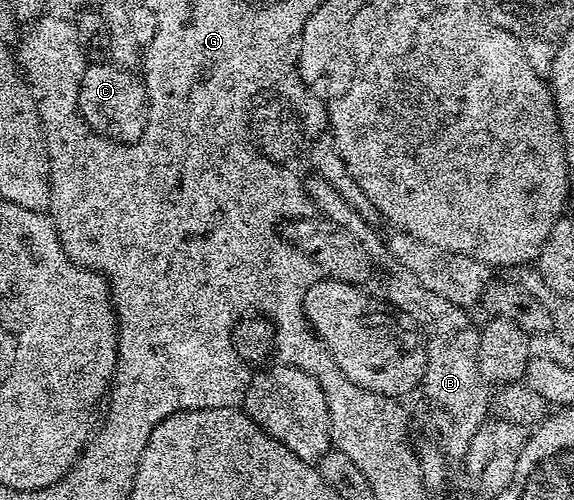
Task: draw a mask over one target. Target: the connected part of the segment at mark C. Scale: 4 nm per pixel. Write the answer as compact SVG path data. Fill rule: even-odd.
M109 60L106 62L93 62L85 65L78 78L76 91L76 108L80 115L90 124L94 132L106 136L115 142L136 142L146 132L148 123L148 87L145 86L143 77L135 69L127 66L118 66Z

